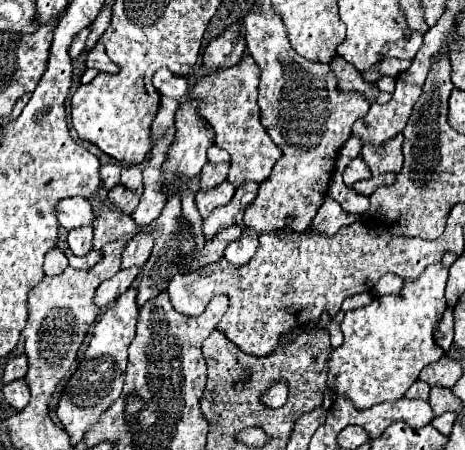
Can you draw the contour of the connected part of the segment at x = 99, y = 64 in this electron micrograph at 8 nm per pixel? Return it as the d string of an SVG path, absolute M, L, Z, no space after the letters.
M101 42L91 50L91 54L87 54L87 68L95 68L99 72L107 72L107 74L117 74L117 66L109 60L109 56L105 54L105 48L101 46Z

